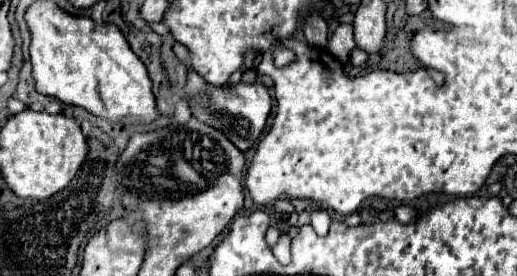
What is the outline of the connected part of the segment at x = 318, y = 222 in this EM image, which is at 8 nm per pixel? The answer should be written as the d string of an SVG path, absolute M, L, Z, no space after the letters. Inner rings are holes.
M324 209L312 211L312 227L318 235L326 235L330 229L330 223L332 223L332 219L330 219L328 211L324 211Z

